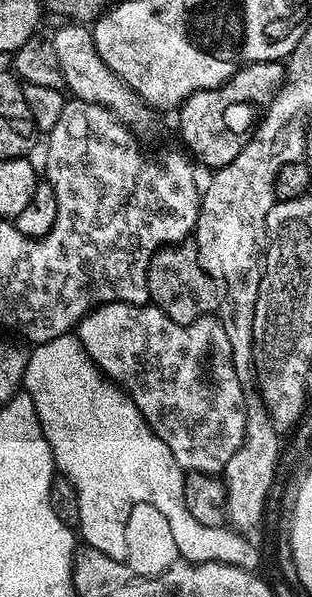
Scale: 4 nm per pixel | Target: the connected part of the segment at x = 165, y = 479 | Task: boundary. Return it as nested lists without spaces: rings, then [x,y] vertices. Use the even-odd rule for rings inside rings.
[[[71,333],[63,334],[57,338],[52,338],[48,342],[39,343],[27,355],[25,364],[22,390],[23,393],[29,394],[34,400],[34,408],[36,415],[40,421],[42,432],[46,436],[46,440],[50,444],[50,452],[52,459],[56,461],[57,471],[63,477],[70,480],[70,484],[74,484],[74,488],[78,492],[78,512],[80,513],[80,524],[78,534],[81,539],[84,538],[89,547],[98,552],[102,552],[106,556],[110,556],[119,562],[124,561],[124,518],[128,518],[128,510],[132,510],[132,506],[136,506],[136,502],[152,502],[152,506],[156,506],[156,510],[160,510],[160,514],[168,514],[168,522],[172,522],[172,530],[176,530],[176,542],[180,542],[180,550],[184,550],[185,562],[221,562],[227,566],[237,566],[243,570],[255,571],[256,565],[262,562],[260,555],[260,547],[254,541],[251,542],[251,537],[245,536],[243,533],[237,532],[232,528],[224,526],[207,526],[206,524],[198,524],[198,520],[194,520],[194,516],[190,516],[190,512],[184,503],[184,475],[186,471],[178,464],[178,460],[174,460],[174,452],[170,452],[170,448],[166,448],[166,444],[162,444],[162,440],[148,426],[148,422],[142,416],[142,412],[138,412],[138,408],[134,405],[131,398],[124,393],[121,387],[108,381],[100,373],[100,370],[92,363],[88,353],[84,351],[84,345],[80,342],[79,337],[73,336]]]

